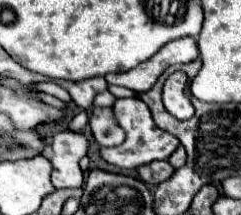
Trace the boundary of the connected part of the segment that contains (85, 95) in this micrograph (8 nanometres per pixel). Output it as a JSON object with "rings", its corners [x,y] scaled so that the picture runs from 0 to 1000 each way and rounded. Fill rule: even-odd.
{"rings":[[[415,358],[415,367],[357,367],[357,377],[332,377],[332,386],[282,386],[282,377],[249,367],[249,377],[232,377],[232,386],[241,386],[249,405],[266,405],[266,414],[290,433],[299,470],[307,470],[324,498],[340,498],[340,507],[365,507],[365,498],[382,488],[382,460],[390,460],[407,433],[423,433],[423,423],[448,414],[448,386],[440,386],[432,358]]]}

